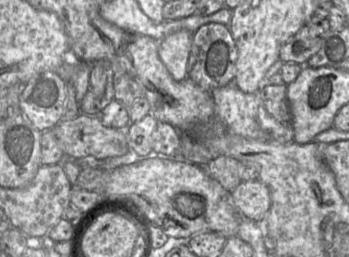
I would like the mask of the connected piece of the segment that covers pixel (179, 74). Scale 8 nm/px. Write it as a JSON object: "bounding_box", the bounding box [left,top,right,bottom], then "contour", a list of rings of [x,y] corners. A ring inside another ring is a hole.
{"bounding_box":[158,30,193,82],"contour":[[[180,30],[166,36],[158,43],[159,58],[177,82],[187,77],[192,39],[193,33],[188,30]]]}

